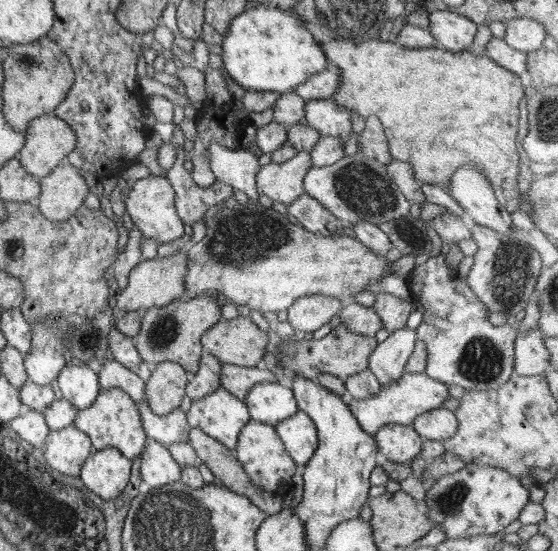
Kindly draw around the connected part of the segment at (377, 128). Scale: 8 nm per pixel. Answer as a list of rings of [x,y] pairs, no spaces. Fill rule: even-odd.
[[[375,115],[367,116],[365,121],[366,128],[360,134],[361,154],[387,165],[392,157],[389,154],[389,146],[383,126]]]

